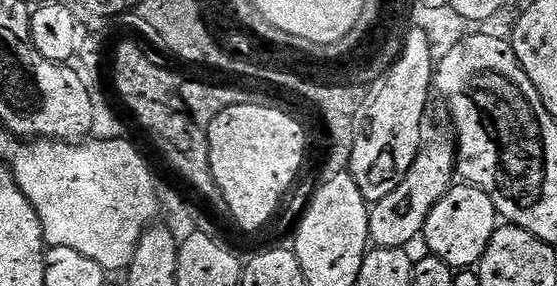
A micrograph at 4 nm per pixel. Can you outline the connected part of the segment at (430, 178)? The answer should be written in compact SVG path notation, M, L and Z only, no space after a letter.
M452 142L422 146L399 189L395 189L391 197L383 197L383 201L370 206L369 237L372 246L408 248L409 242L424 232L425 219L431 209L454 186L456 166L457 153Z

